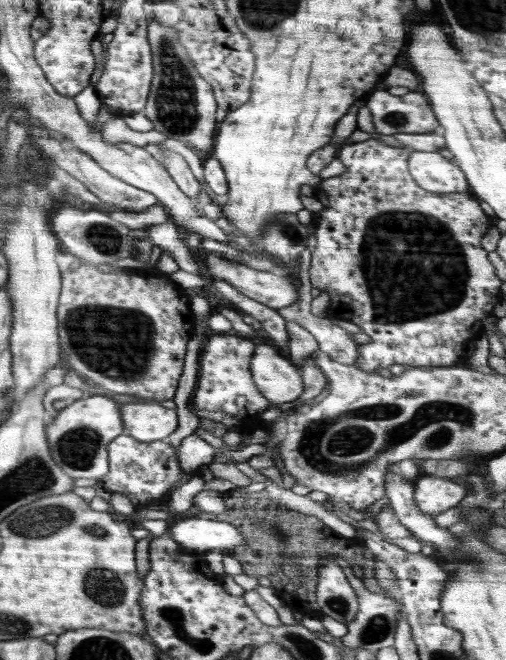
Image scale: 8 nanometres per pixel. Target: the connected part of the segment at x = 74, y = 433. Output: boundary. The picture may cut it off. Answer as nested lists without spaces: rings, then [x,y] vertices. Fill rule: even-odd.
[[[83,394],[72,400],[46,425],[44,444],[47,445],[54,463],[68,477],[74,480],[84,478],[100,482],[109,472],[107,444],[124,432],[121,419],[122,399],[108,394]]]

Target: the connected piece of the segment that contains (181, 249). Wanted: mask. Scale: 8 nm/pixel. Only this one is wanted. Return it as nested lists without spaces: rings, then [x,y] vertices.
[[[172,220],[162,224],[150,225],[146,230],[148,232],[147,239],[176,260],[179,270],[200,275],[199,267],[189,253],[189,244],[187,241],[179,239],[181,229]]]

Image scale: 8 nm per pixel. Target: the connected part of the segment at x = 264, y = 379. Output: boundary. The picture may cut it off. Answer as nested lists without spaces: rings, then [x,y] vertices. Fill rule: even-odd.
[[[266,343],[255,345],[251,375],[257,389],[273,404],[292,402],[303,393],[300,367]]]

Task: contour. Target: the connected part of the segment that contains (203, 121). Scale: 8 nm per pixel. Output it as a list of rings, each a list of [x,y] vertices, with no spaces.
[[[147,19],[147,37],[154,67],[149,97],[145,104],[145,116],[152,122],[153,130],[184,142],[195,152],[210,154],[218,130],[217,102],[210,84],[193,67],[186,49],[172,28]]]

